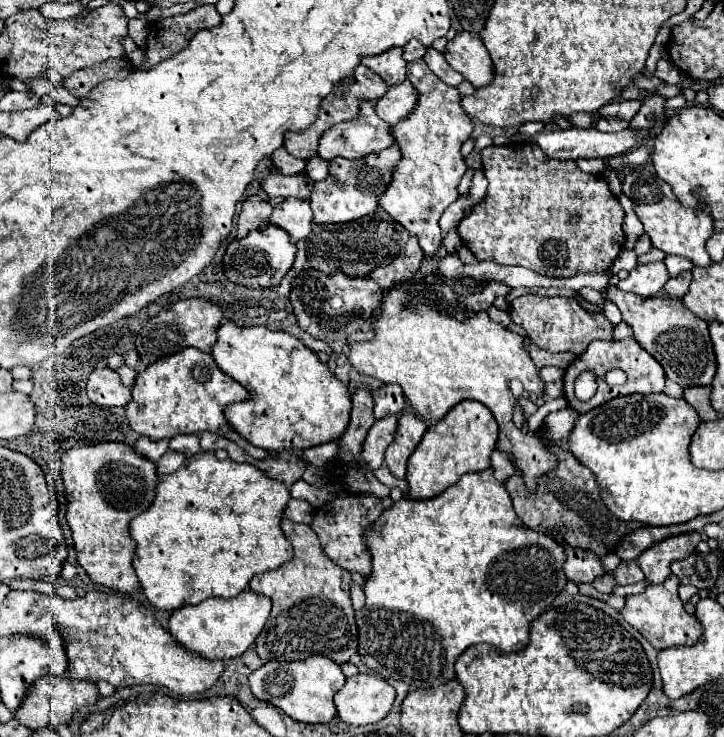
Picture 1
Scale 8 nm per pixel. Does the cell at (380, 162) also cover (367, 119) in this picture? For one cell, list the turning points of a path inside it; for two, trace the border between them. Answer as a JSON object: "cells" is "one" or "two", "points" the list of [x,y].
{"cells":"two","points":[[329,162],[332,161],[332,159],[338,157],[356,160],[374,153],[383,152],[384,149],[390,148],[393,144],[395,144]]}

